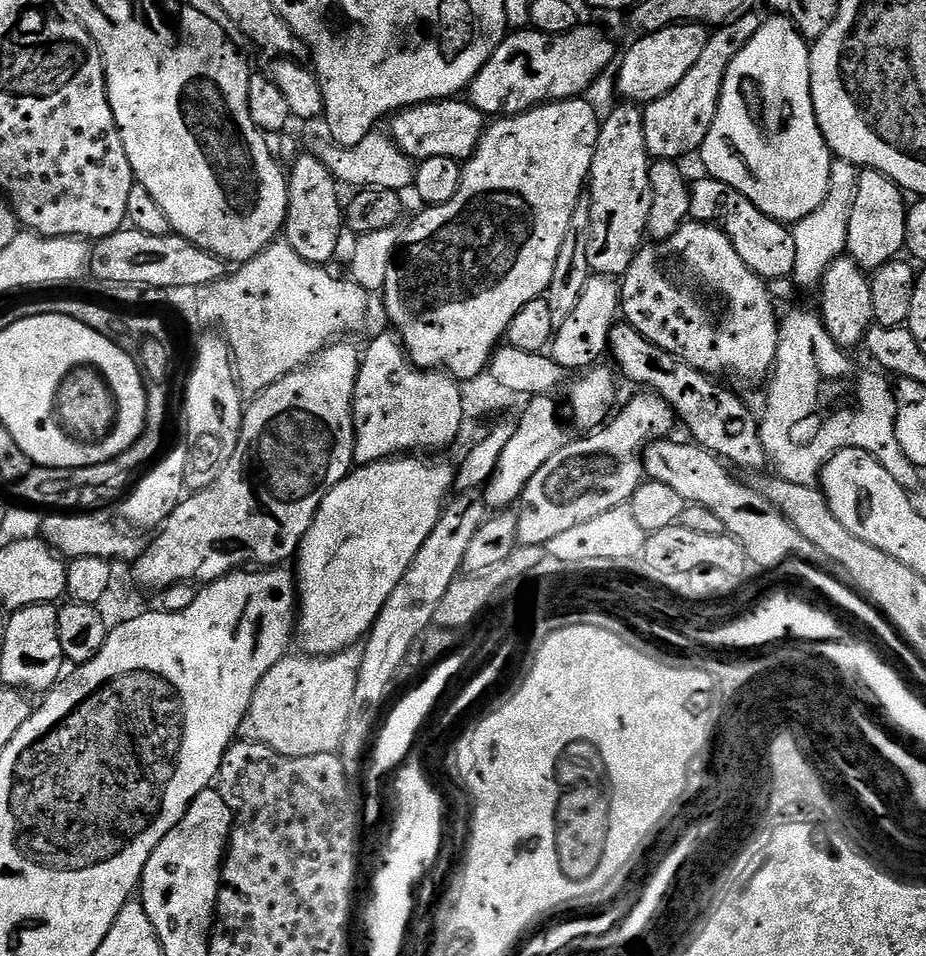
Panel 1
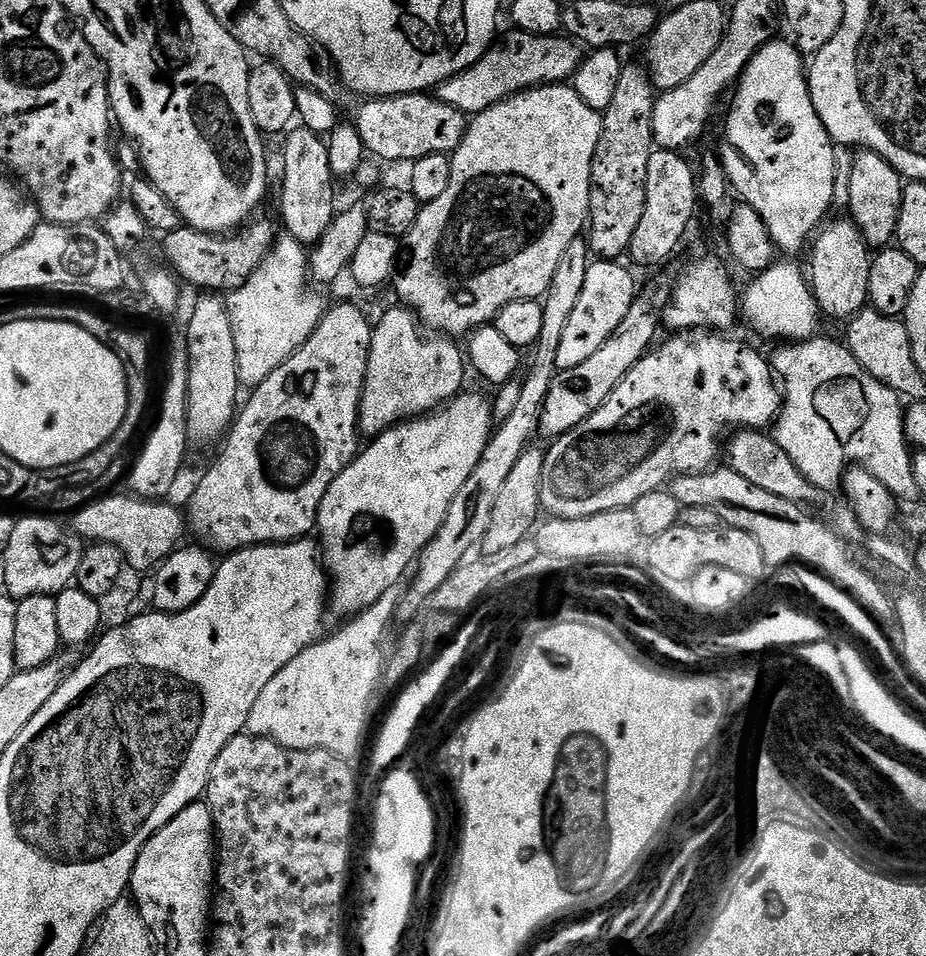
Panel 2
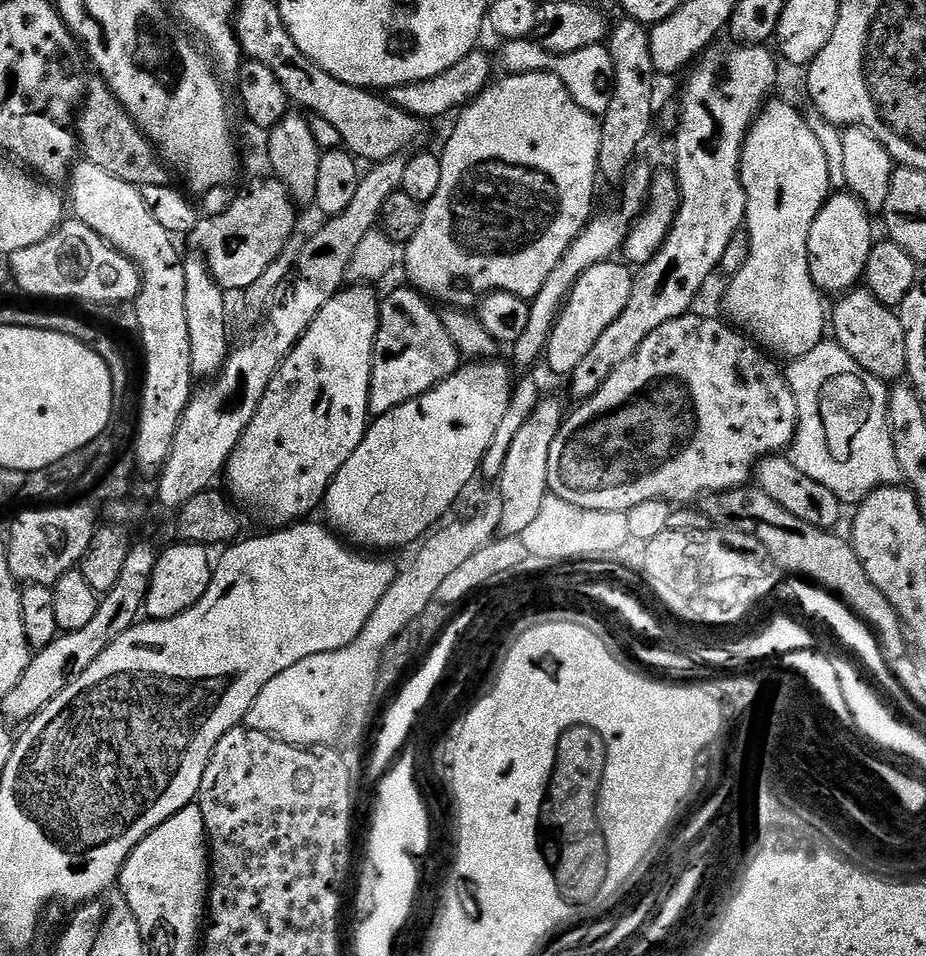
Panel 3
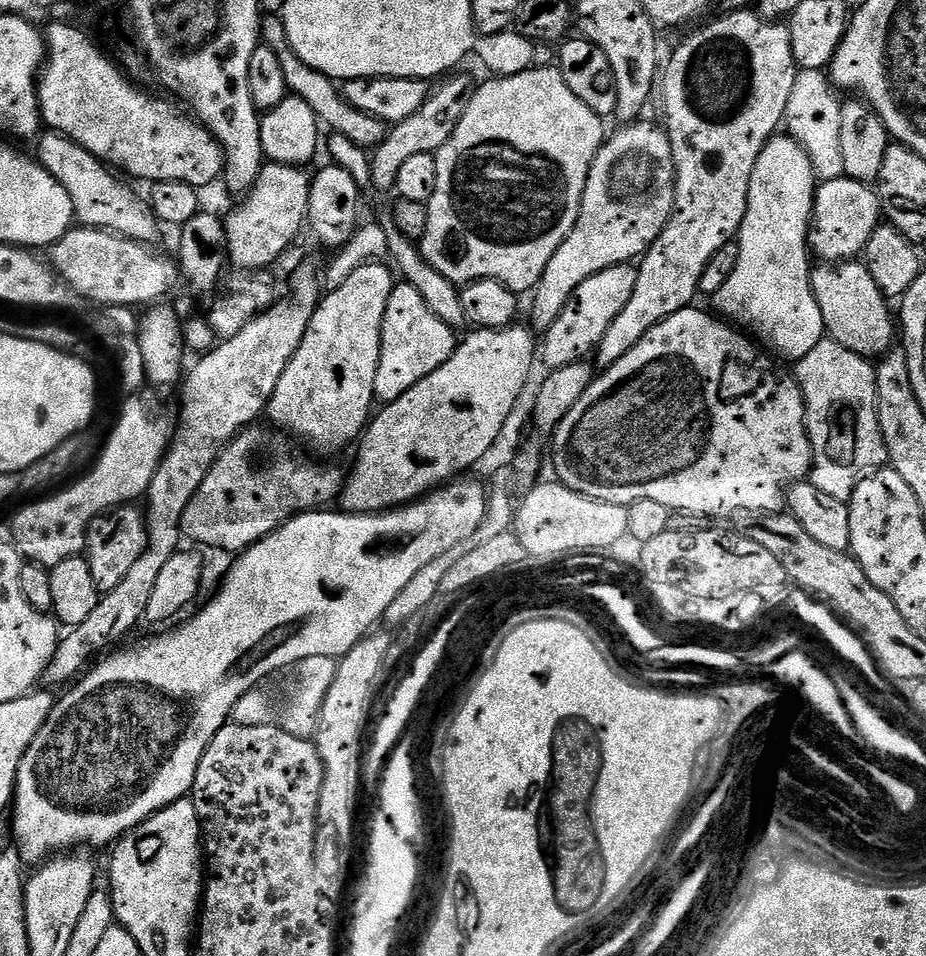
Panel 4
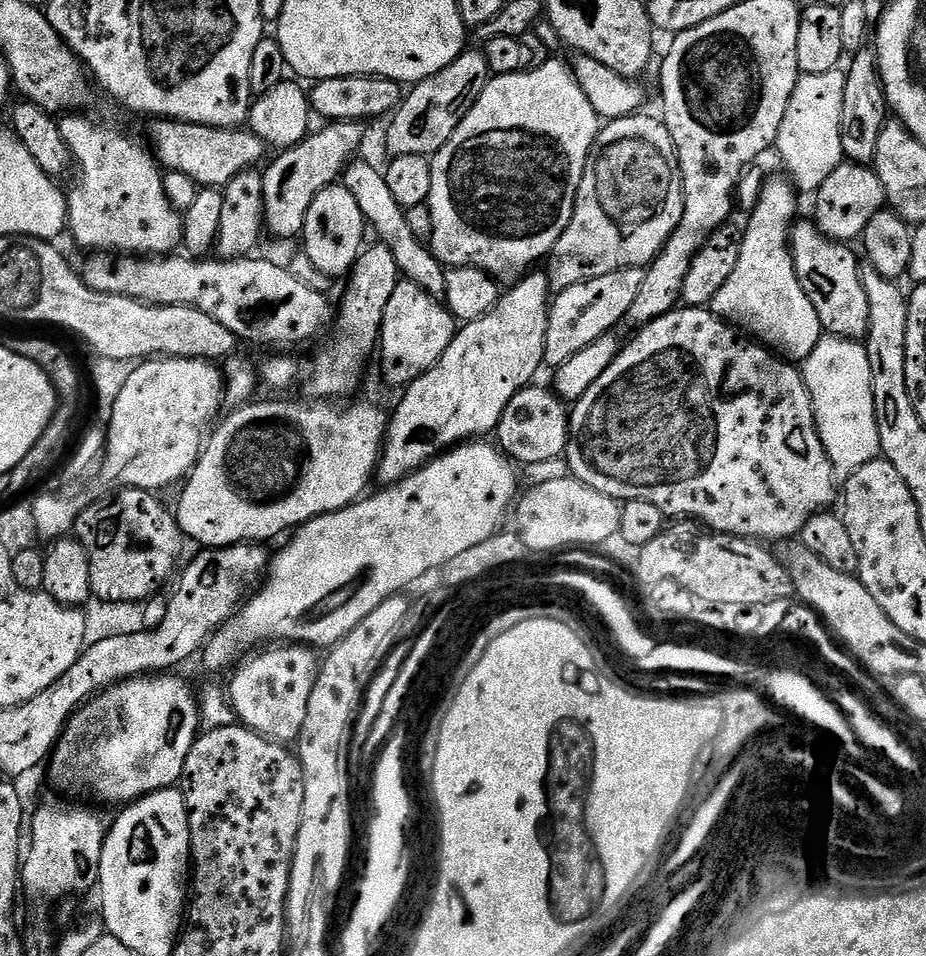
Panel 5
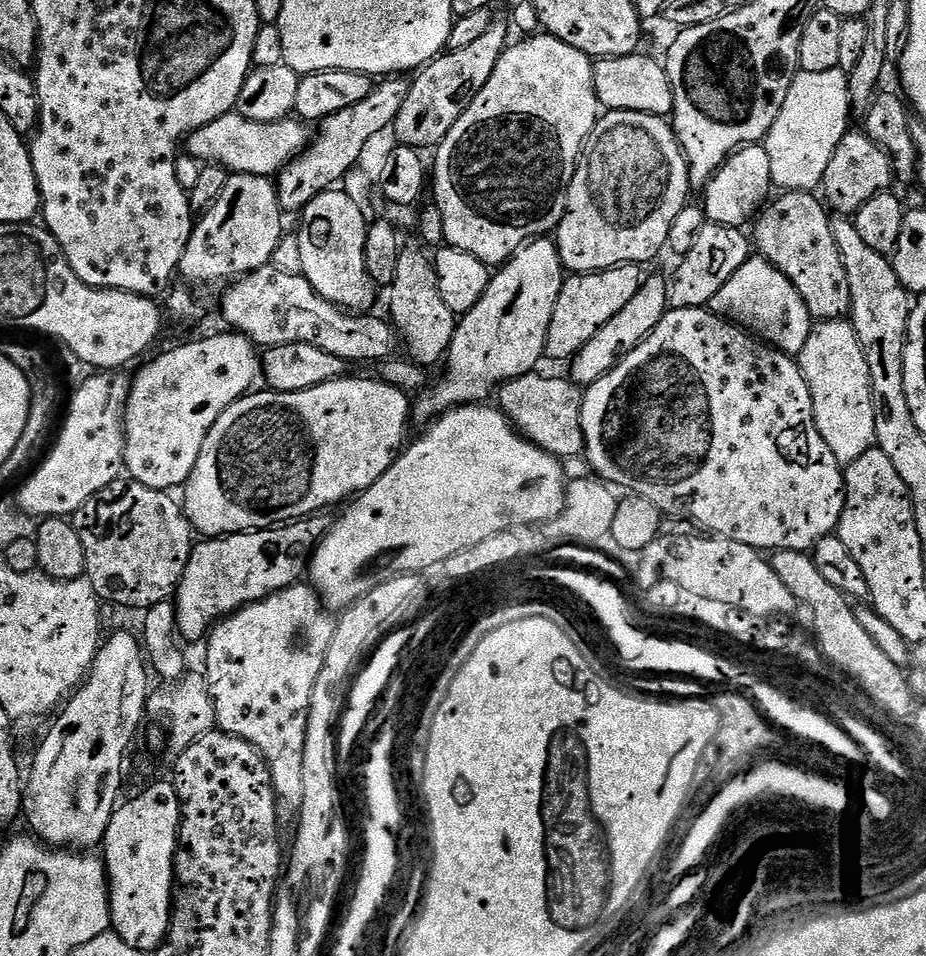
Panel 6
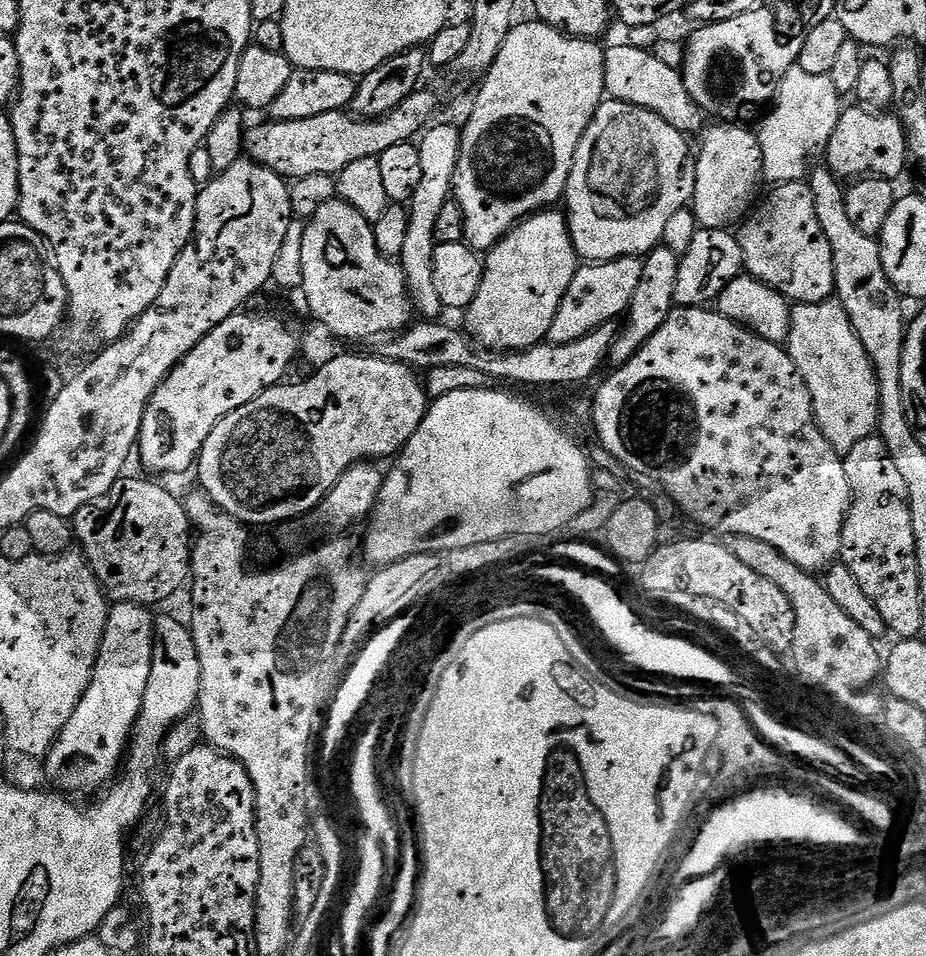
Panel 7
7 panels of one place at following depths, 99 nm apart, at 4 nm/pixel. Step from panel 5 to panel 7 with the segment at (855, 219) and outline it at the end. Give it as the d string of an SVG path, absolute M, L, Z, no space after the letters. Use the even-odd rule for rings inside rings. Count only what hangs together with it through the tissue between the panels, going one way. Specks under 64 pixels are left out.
M861 106L845 107L826 149L826 167L841 181L857 178L897 178L905 175L906 138L904 126L895 115L869 111Z

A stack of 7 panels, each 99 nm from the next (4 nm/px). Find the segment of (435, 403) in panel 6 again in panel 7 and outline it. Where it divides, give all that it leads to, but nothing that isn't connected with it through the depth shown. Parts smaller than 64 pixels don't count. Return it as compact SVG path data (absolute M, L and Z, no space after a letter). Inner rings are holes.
M545 210L521 220L512 231L503 236L487 253L484 260L482 286L478 286L478 298L466 309L466 331L481 349L494 352L517 352L533 348L547 337L550 322L558 314L558 306L570 286L578 267L578 257L568 229L568 218L563 211Z

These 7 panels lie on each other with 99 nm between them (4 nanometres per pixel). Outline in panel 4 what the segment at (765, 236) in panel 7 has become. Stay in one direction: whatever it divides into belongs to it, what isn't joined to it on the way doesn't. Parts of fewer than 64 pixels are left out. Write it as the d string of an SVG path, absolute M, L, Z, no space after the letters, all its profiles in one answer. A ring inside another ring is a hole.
M820 262L811 269L812 289L814 298L818 302L818 310L822 310L822 322L824 331L834 342L846 346L854 354L863 356L865 360L872 362L892 351L898 340L898 324L894 319L894 312L888 309L889 297L874 282L874 277L863 262Z

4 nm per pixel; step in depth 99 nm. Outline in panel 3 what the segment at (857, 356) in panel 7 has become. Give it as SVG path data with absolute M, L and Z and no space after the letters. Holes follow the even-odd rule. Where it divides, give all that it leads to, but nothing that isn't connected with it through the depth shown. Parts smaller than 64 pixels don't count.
M822 342L814 346L810 354L797 356L789 364L792 365L787 365L786 375L800 419L796 424L796 438L790 445L794 466L798 466L806 478L814 478L814 482L826 486L826 490L834 490L845 506L858 506L869 492L883 488L885 484L900 484L900 463L888 429L889 385L874 378L874 374L866 374L866 370L862 370L862 366L858 366L858 362L835 342Z

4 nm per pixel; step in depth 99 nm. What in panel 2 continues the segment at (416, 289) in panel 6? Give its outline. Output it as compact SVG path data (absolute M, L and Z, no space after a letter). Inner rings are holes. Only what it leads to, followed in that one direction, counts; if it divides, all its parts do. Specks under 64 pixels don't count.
M395 306L380 321L375 321L372 329L372 341L370 342L370 350L368 351L368 361L366 362L366 378L364 379L364 389L362 390L362 398L360 399L360 426L359 431L368 435L368 438L375 438L382 435L388 428L394 427L396 424L402 424L406 420L415 420L417 416L423 416L430 412L435 412L437 408L445 405L454 397L459 396L464 384L464 368L466 372L466 356L455 339L445 338L440 334L426 334L417 315L410 308L403 306Z

